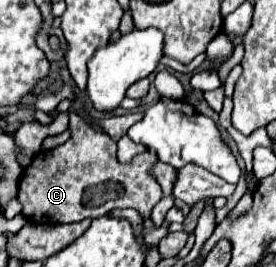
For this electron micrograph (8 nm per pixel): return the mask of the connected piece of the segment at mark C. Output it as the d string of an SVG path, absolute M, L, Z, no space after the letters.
M71 113L71 139L49 151L39 151L19 181L19 201L29 221L57 225L97 219L111 209L133 207L149 215L163 197L159 183L151 177L151 165L157 161L153 151L139 153L129 163L117 161L117 143L103 131L93 129L83 117Z

